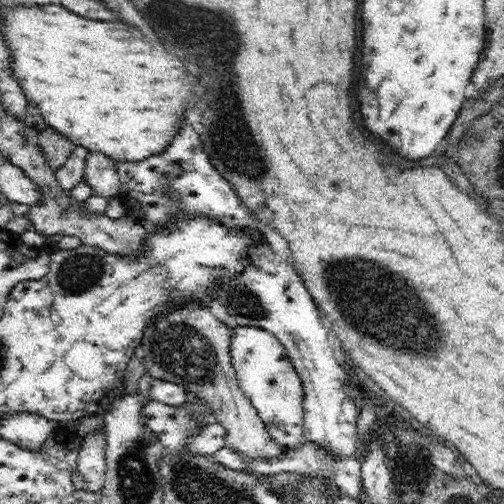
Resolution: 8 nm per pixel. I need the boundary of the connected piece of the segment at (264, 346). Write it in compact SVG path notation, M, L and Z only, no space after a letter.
M238 324L231 335L231 362L239 388L250 399L276 444L285 451L297 448L303 437L304 392L285 346L272 332L260 327Z

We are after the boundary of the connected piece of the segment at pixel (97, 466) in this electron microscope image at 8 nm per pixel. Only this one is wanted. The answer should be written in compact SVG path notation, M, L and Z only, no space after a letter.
M105 429L89 432L83 439L78 455L76 470L81 478L89 485L89 490L97 493L102 492L107 471L104 448L106 448Z

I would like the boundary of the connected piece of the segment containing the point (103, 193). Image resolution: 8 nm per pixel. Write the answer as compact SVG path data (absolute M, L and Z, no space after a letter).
M90 152L86 157L83 180L93 190L93 194L100 196L104 202L116 197L119 193L121 182L117 163L101 152Z

